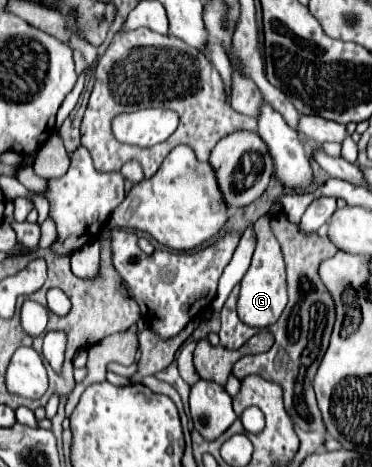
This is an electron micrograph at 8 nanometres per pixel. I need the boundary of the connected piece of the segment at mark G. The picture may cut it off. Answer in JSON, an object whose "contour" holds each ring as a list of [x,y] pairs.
{"contour":[[[259,217],[255,221],[257,249],[253,261],[240,282],[240,293],[237,301],[237,313],[241,321],[251,327],[269,327],[273,325],[287,305],[287,281],[285,281],[285,261],[283,251],[269,227],[269,217]]]}

